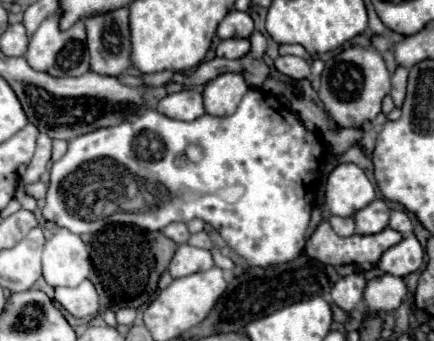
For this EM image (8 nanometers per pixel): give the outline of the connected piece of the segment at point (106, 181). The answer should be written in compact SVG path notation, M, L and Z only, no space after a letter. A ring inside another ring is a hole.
M250 88L244 94L238 110L232 116L216 118L216 116L204 114L204 116L196 118L194 122L180 122L180 120L172 120L172 118L160 114L158 110L146 110L144 116L140 116L140 120L136 120L132 124L116 124L112 128L98 128L96 132L88 132L84 136L78 136L76 140L70 142L64 158L54 162L54 166L50 170L50 184L48 184L46 206L44 206L42 214L46 220L52 220L62 228L72 230L74 234L94 234L94 232L102 230L102 226L114 224L114 222L138 224L144 230L162 230L170 222L190 222L192 218L200 218L200 220L208 222L210 226L214 226L216 230L220 230L220 236L224 238L224 242L244 260L244 264L248 264L248 266L280 264L280 262L294 260L304 250L304 242L306 242L304 232L306 232L308 222L310 222L312 200L314 200L314 190L310 188L310 184L314 182L314 176L316 176L316 170L318 170L322 156L324 156L324 142L320 142L320 136L316 132L308 132L308 128L304 128L304 124L300 124L300 118L292 110L282 106L276 96L270 96L258 88ZM190 144L194 144L196 148L202 150L202 160L196 162L196 166L186 156L186 148Z

